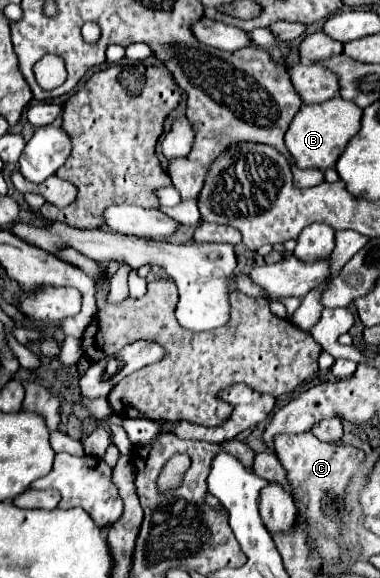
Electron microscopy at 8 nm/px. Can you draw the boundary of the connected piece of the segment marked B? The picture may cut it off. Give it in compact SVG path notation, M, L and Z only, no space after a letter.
M333 97L323 103L315 105L303 105L303 109L295 115L289 131L285 133L285 145L295 159L295 165L299 169L329 169L337 163L339 155L347 147L353 135L361 129L361 115L363 109L359 109L353 101L345 101L341 97Z

